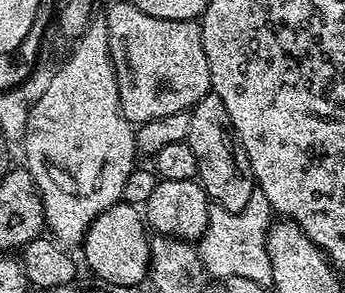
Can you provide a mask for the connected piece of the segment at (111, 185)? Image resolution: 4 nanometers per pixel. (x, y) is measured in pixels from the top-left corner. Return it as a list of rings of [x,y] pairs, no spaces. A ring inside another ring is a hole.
[[[102,21],[89,24],[83,36],[71,44],[72,53],[64,65],[51,72],[46,93],[34,99],[26,121],[23,166],[32,174],[47,230],[65,248],[79,244],[88,232],[88,227],[106,209],[124,198],[126,177],[134,169],[138,150],[137,128],[124,116],[120,108],[120,94],[116,80],[116,67],[112,64],[108,44],[108,26]]]

